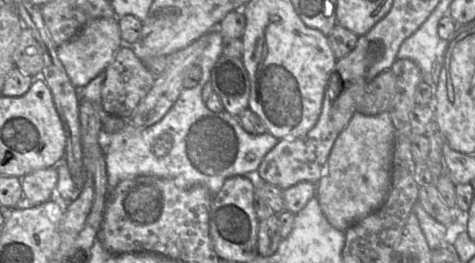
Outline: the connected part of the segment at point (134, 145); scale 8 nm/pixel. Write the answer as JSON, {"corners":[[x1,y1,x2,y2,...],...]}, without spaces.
{"corners":[[218,27,209,31,209,42,199,62,202,75,193,88,183,88,178,99,158,122,136,127,126,124,115,133,101,129,98,143,105,155,108,192,121,181,142,175,168,178,181,188,205,186,214,196,227,178,258,170,266,154,278,139,266,132,253,135,226,110,213,112,201,98,202,87,210,82,211,70,222,52,222,35]]}

